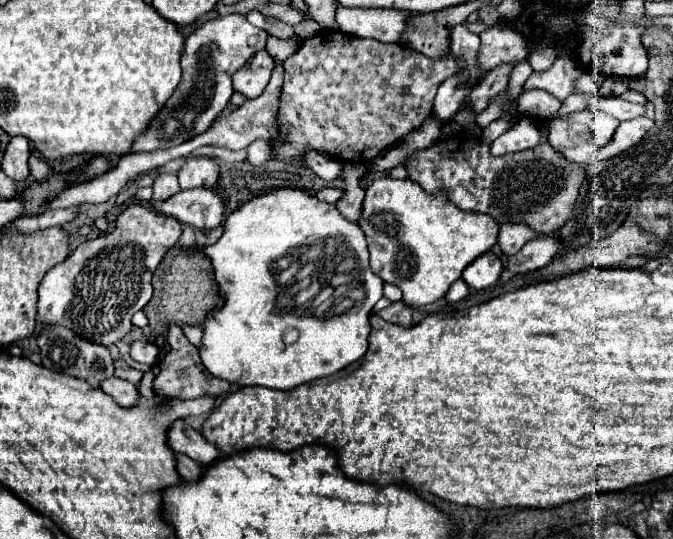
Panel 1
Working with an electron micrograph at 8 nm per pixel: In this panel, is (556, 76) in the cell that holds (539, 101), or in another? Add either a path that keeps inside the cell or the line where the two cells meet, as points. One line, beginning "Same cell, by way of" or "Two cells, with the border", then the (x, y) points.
Two cells, with the border (526, 88), (529, 90), (543, 90), (549, 92), (550, 94), (553, 94), (556, 98), (558, 98), (558, 100), (561, 101)

